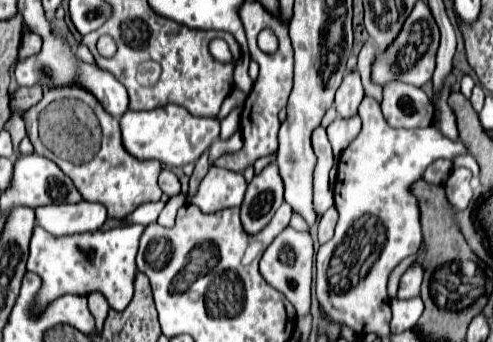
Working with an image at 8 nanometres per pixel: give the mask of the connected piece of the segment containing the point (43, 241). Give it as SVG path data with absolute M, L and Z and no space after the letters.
M123 225L109 231L95 231L95 233L81 233L81 235L67 235L67 237L53 237L41 227L35 227L31 237L31 253L27 261L27 269L37 273L43 281L35 307L31 313L37 317L41 311L47 309L51 301L61 295L89 295L101 293L109 307L115 311L123 311L131 297L133 297L133 279L137 273L135 255L139 249L139 239L143 233L143 225Z

